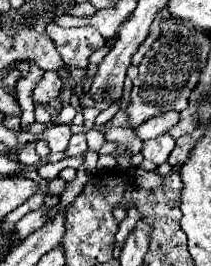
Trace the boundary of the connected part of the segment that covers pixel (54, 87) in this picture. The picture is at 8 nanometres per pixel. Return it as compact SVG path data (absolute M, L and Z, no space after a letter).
M45 72L41 82L35 86L35 92L33 92L35 104L43 104L45 106L51 100L55 100L61 94L61 86L63 86L63 80L59 78L57 72Z

